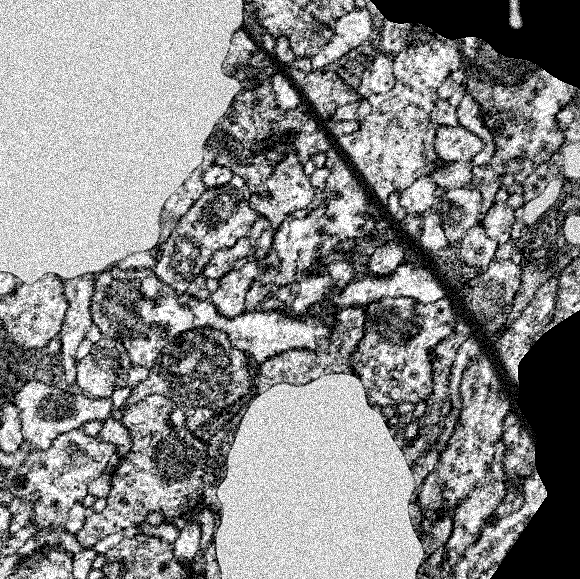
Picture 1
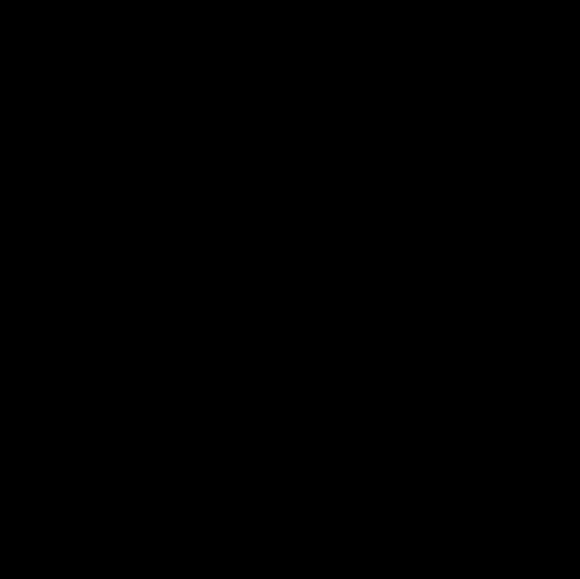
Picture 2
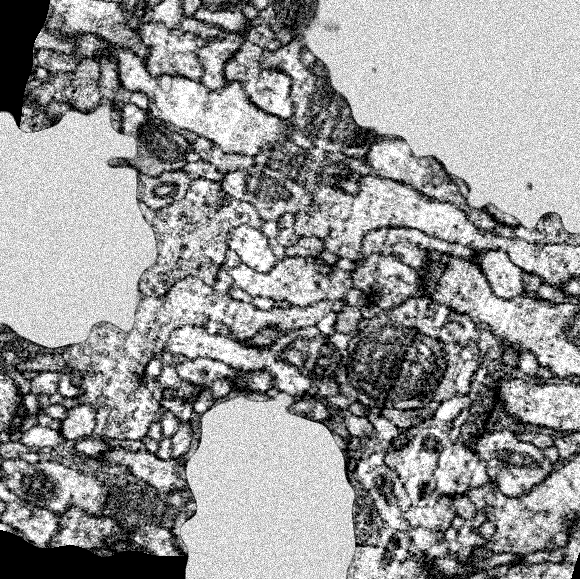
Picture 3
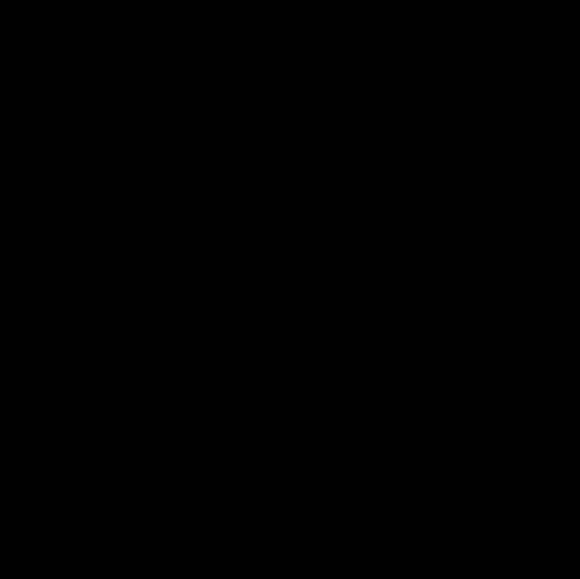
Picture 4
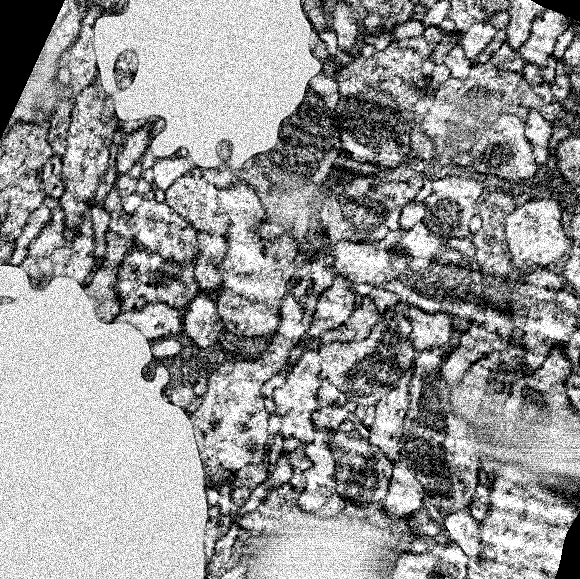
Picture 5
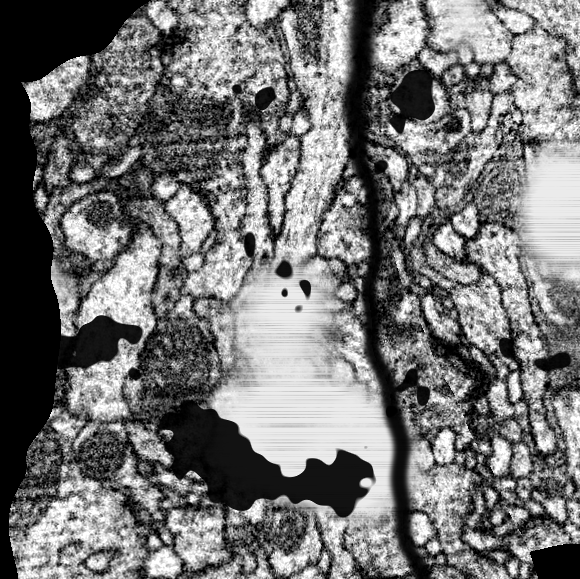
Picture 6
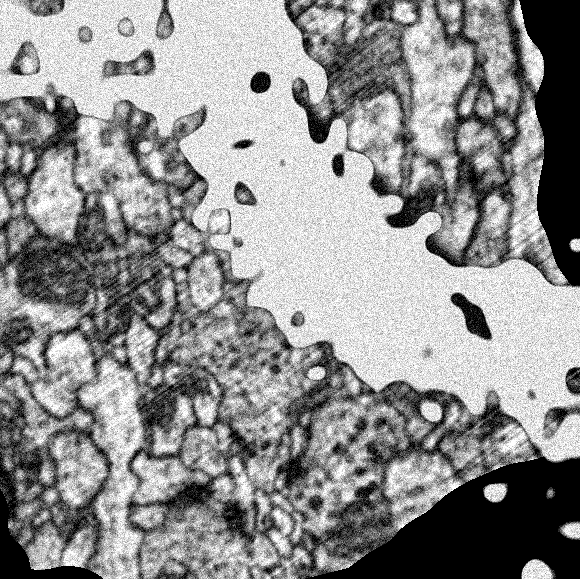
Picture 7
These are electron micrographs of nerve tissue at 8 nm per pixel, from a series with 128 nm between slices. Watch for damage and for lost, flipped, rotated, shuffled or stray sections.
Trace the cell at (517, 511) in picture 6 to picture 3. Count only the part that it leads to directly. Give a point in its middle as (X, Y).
(45, 383)

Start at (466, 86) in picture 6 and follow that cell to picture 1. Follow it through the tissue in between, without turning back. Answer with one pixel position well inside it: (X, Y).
(498, 224)

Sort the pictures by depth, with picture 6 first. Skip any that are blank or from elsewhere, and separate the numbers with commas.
6, 3, 7, 1, 5

